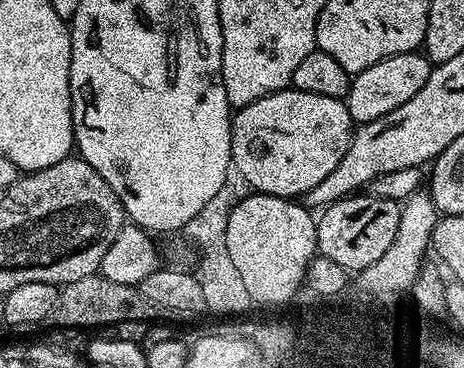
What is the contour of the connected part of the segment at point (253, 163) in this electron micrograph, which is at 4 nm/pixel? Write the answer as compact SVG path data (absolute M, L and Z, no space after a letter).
M294 89L278 91L234 112L231 121L231 161L241 169L252 192L295 199L306 196L313 185L325 181L325 177L337 169L341 157L345 157L345 149L349 149L352 134L353 120L344 100Z

